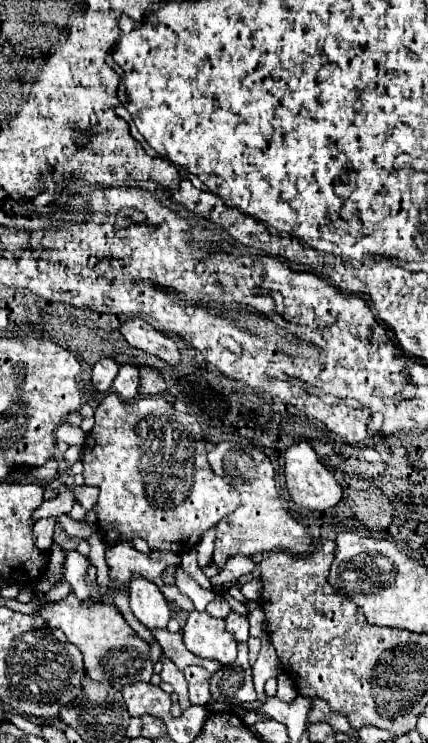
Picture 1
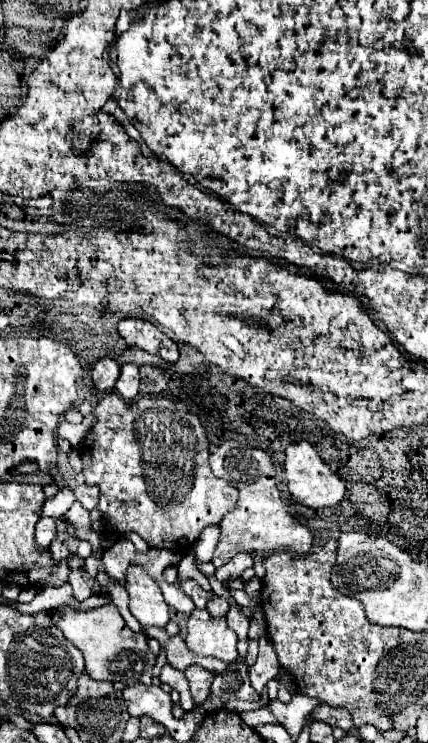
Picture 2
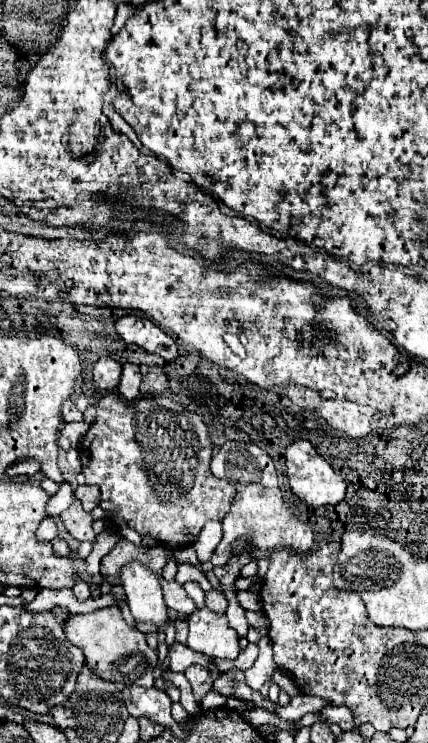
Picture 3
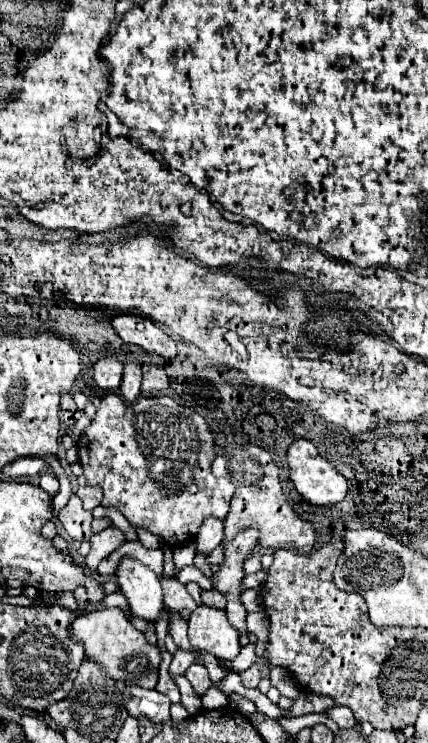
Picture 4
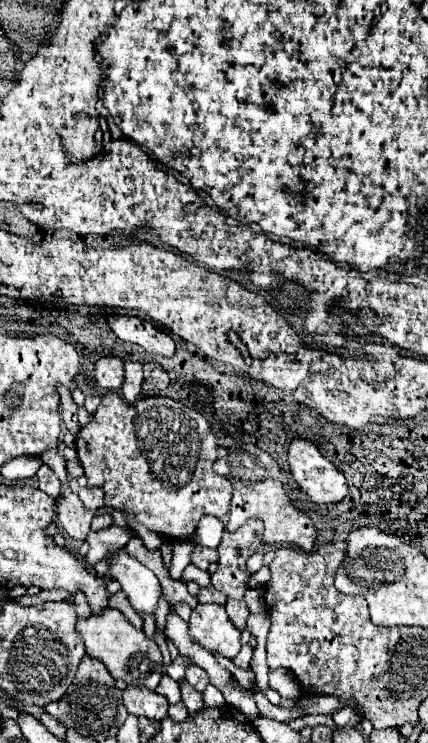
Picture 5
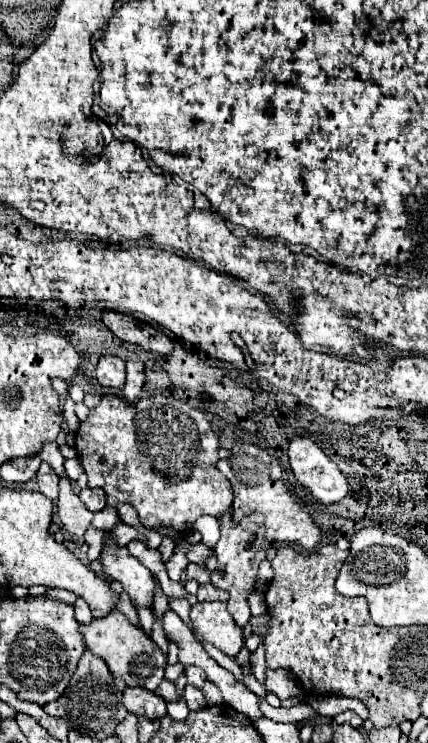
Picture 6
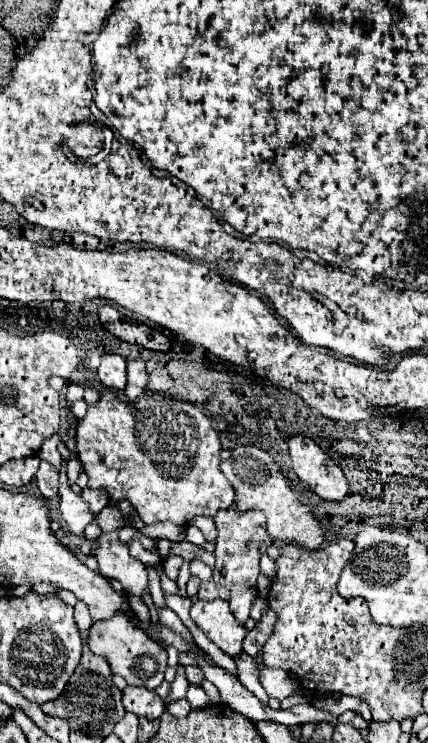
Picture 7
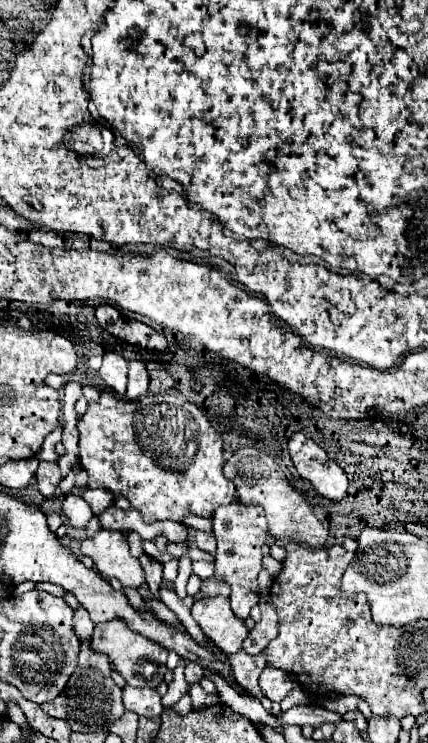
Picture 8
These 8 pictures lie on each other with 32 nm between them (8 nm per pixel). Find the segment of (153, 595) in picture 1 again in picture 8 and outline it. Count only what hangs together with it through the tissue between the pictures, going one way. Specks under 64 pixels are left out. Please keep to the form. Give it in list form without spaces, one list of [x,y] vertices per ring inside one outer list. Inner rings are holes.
[[[100,528],[94,536],[81,541],[80,551],[94,560],[94,566],[102,576],[116,576],[128,588],[142,588],[144,570],[138,558],[130,556],[122,532]]]

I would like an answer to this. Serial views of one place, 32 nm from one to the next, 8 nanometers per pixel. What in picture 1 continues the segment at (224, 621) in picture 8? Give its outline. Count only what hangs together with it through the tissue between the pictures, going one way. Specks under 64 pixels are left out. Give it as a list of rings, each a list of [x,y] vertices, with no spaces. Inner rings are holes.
[[[190,612],[184,626],[184,644],[202,658],[214,658],[222,664],[236,660],[236,640],[226,630],[226,622],[212,618],[208,612]]]

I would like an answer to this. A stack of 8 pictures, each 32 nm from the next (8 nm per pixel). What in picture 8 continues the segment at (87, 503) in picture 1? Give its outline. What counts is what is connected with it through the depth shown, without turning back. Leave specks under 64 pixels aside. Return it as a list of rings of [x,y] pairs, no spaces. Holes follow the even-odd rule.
[[[86,490],[84,494],[82,494],[82,498],[90,504],[90,508],[92,508],[92,512],[96,514],[96,516],[100,516],[106,508],[110,508],[112,504],[114,504],[114,494],[112,492],[106,492],[106,490]]]

